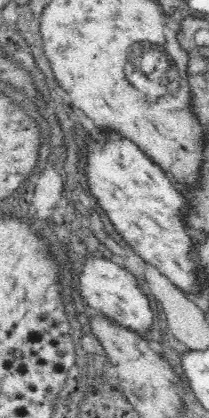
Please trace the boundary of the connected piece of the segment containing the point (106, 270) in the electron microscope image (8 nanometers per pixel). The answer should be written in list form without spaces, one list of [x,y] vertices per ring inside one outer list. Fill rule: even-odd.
[[[87,257],[87,261],[83,263],[83,271],[81,271],[81,295],[83,301],[93,307],[93,311],[97,309],[103,317],[111,319],[113,323],[127,327],[133,333],[147,333],[153,327],[153,309],[151,309],[151,301],[149,295],[145,291],[145,287],[141,283],[137,283],[137,279],[125,271],[121,267],[121,261],[113,263],[113,259],[99,259],[99,257]]]

